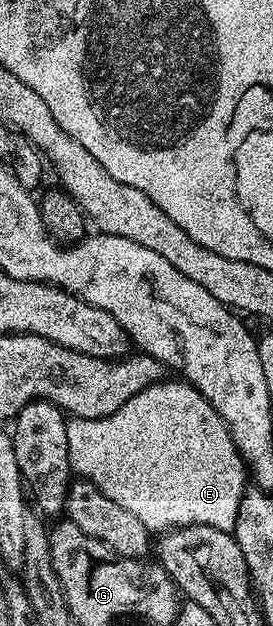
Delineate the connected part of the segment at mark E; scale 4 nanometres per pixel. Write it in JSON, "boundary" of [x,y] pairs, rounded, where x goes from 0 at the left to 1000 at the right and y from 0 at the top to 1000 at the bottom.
{"boundary":[[[652,604],[597,605],[571,613],[546,613],[542,618],[513,623],[505,629],[484,636],[469,636],[462,642],[432,655],[403,665],[370,665],[348,671],[293,671],[256,668],[242,673],[249,719],[256,720],[256,746],[297,765],[319,767],[348,773],[370,786],[396,796],[410,796],[410,802],[425,802],[425,808],[454,808],[454,815],[498,821],[498,827],[513,827],[513,834],[527,834],[527,840],[546,843],[553,851],[590,853],[619,850],[630,843],[685,843],[689,840],[777,840],[802,843],[824,850],[842,850],[857,839],[879,829],[886,816],[886,796],[908,784],[908,754],[890,743],[883,728],[864,712],[842,700],[842,690],[824,673],[813,671],[806,661],[740,634],[700,613],[685,613]]]}

